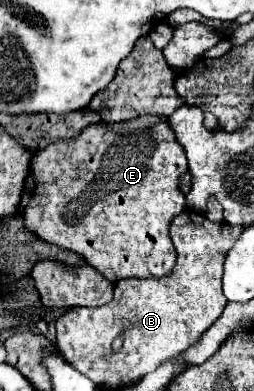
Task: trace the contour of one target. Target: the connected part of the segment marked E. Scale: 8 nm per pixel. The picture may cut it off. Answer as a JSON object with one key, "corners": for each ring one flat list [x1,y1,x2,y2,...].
{"corners":[[143,115,141,119,133,119,129,123,89,125,77,137,73,137,69,141,53,141,53,143,49,143,49,147,39,149,33,155,29,175,25,179,25,187,23,187,21,201,19,201,19,215,23,217,23,225,27,231,35,233,45,243,79,253,91,267,95,267,109,281,119,281,119,279,127,279,127,277,139,277,139,279,141,277,163,277,163,275,169,275,169,271,173,269,173,263,175,263,175,251,173,251,173,243,169,239,169,221,173,219,173,215,179,215,185,209,185,195,181,195,181,191,177,191,177,179,185,171,187,171,185,151,175,141,175,135,173,135,167,119,157,119,155,115]]}

